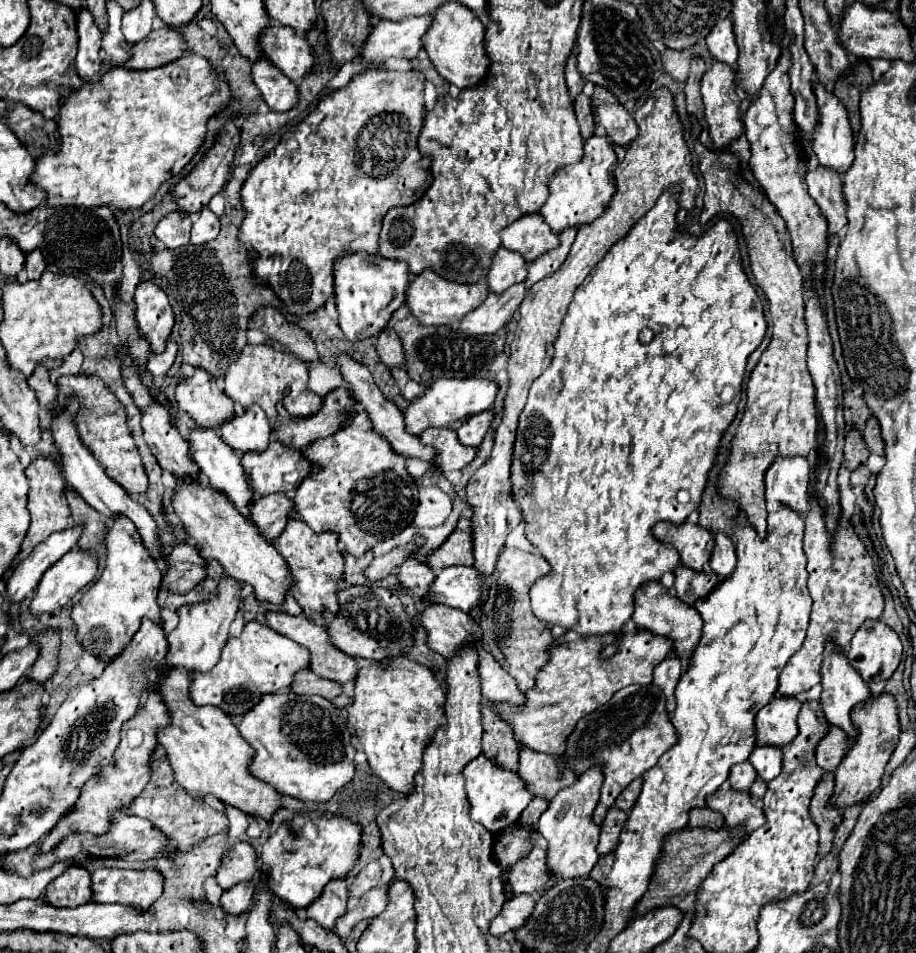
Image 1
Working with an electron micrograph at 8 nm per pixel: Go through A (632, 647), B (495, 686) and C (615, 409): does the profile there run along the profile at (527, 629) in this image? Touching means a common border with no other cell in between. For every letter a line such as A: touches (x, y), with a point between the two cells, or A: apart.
A: touches (539, 670)
B: touches (503, 668)
C: touches (533, 584)

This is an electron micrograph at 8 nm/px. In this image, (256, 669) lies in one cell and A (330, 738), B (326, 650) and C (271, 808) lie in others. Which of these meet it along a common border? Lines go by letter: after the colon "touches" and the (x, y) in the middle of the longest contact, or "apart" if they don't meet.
A: touches (261, 698)
B: touches (295, 641)
C: touches (205, 705)

